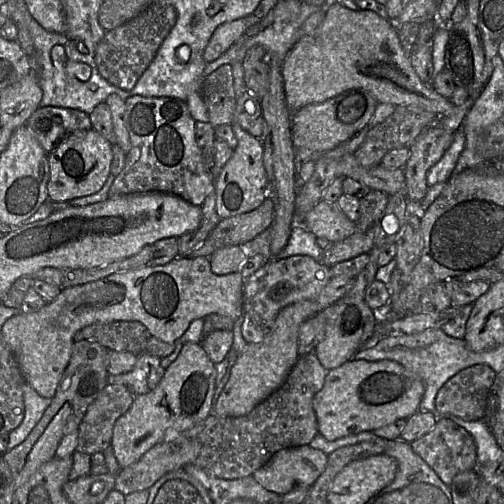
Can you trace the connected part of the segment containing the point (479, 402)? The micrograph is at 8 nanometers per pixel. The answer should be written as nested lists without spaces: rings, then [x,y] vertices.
[[[488,365],[468,367],[447,381],[439,390],[436,414],[452,415],[464,421],[482,420],[497,373]]]

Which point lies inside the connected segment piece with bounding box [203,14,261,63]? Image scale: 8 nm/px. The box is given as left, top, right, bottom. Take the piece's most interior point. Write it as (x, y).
(225, 35)

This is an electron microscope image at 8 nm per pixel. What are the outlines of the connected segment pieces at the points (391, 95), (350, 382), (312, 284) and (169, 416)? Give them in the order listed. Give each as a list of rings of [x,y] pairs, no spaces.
[[[338,1],[332,4],[321,24],[309,35],[303,36],[293,45],[282,61],[282,77],[286,104],[293,113],[302,107],[324,102],[353,88],[369,92],[378,103],[394,106],[415,105],[435,113],[447,115],[455,105],[450,99],[438,94],[431,83],[424,83],[414,71],[408,49],[402,45],[396,30],[395,21],[379,16],[371,10],[351,10]]]
[[[352,359],[330,370],[322,389],[314,395],[319,434],[328,441],[335,441],[407,419],[419,411],[424,391],[420,378],[395,361]]]
[[[292,256],[288,258],[271,258],[244,282],[243,287],[243,324],[242,336],[248,344],[261,342],[272,331],[278,314],[285,307],[305,300],[316,298],[332,279],[329,267],[309,256]]]
[[[186,343],[157,387],[147,394],[135,396],[129,410],[116,421],[111,447],[120,468],[132,465],[156,444],[179,436],[213,414],[216,376],[215,364],[201,343]]]

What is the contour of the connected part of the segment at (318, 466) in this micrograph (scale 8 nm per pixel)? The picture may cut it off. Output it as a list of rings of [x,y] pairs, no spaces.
[[[309,445],[276,452],[252,476],[265,489],[284,495],[295,488],[311,487],[324,472],[328,455]]]

